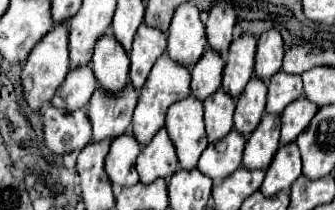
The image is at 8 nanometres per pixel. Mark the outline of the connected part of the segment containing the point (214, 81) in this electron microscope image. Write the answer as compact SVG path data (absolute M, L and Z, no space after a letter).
M206 49L206 53L202 53L202 57L192 69L192 95L198 97L200 101L212 95L222 83L222 69L224 69L222 55L214 53L214 49Z

